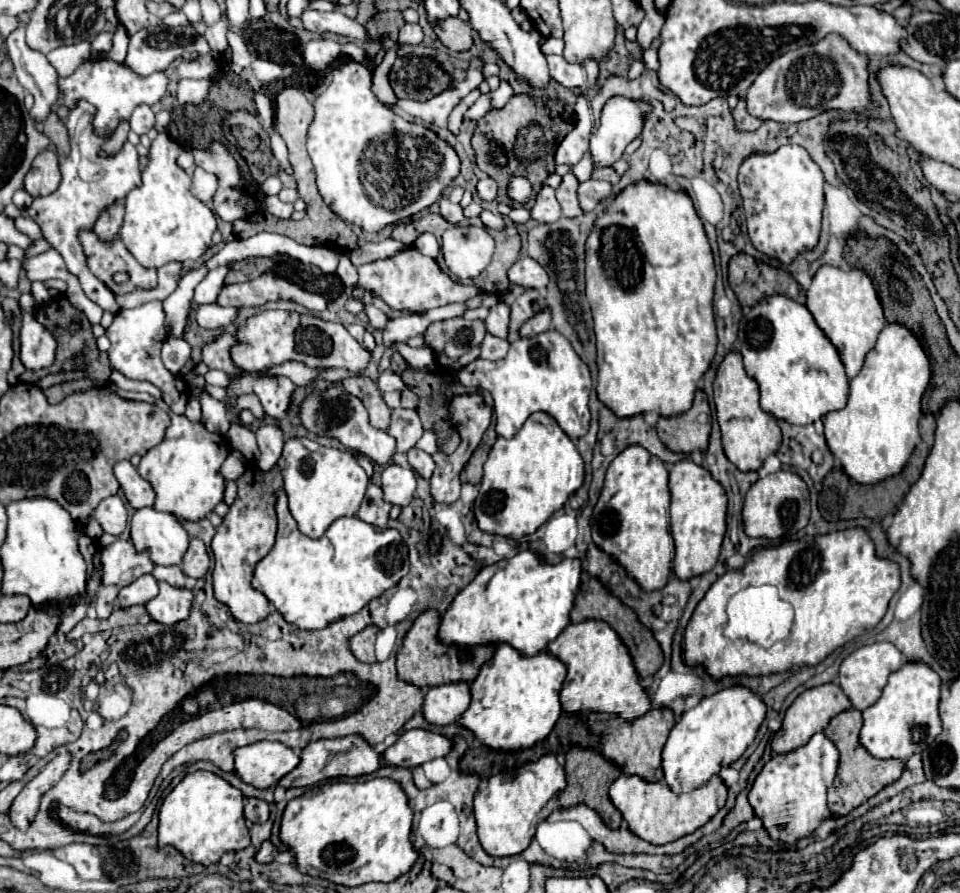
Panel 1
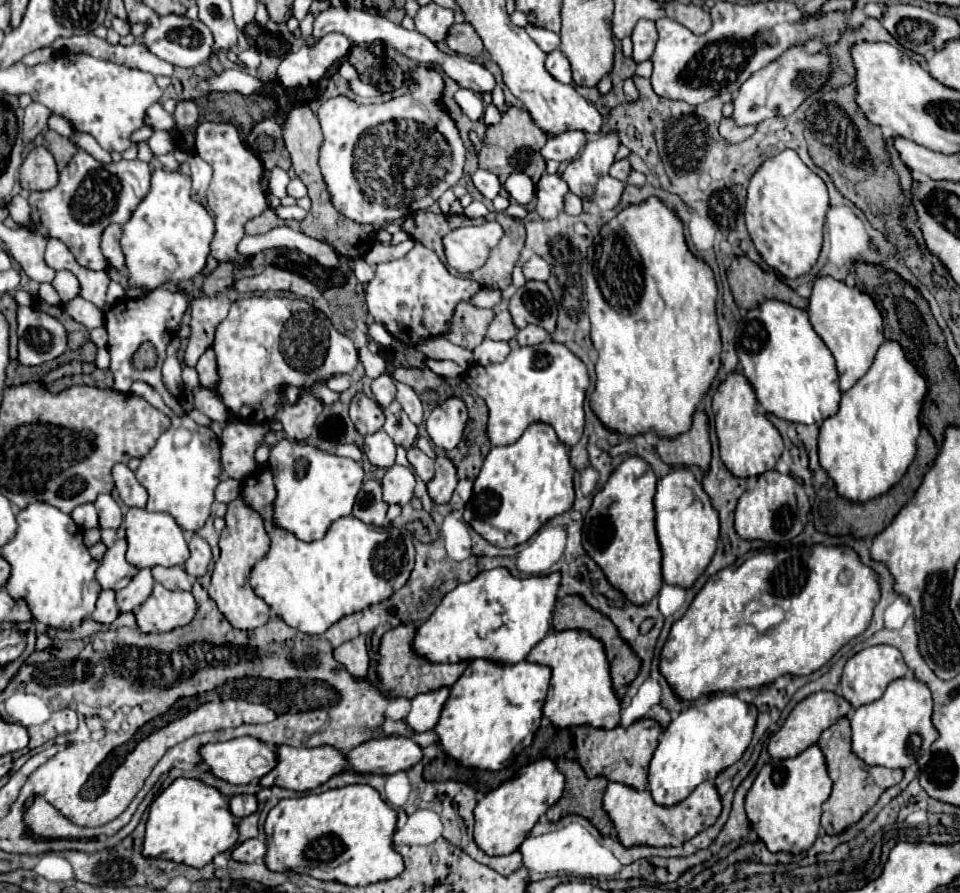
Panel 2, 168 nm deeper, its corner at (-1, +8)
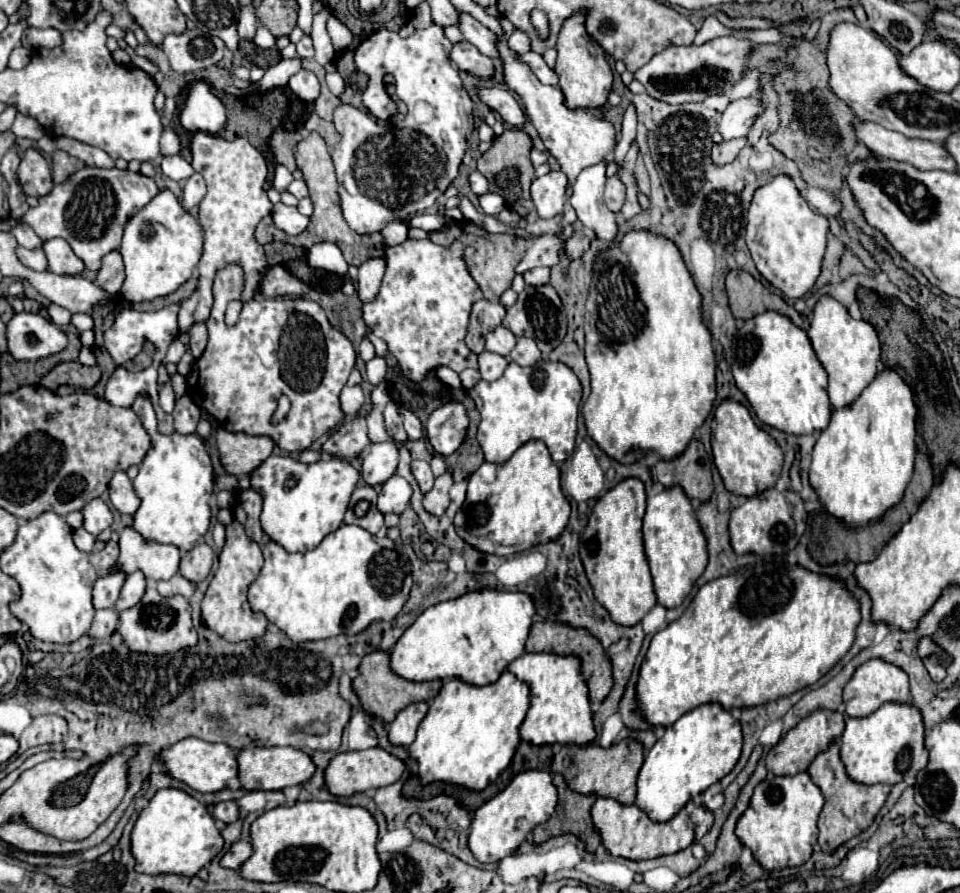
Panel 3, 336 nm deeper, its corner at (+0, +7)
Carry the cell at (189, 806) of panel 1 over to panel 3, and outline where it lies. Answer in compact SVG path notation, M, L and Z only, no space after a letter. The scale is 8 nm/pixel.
M177 788L159 790L149 804L139 814L133 832L131 832L131 854L135 858L135 870L141 874L177 874L177 876L195 876L203 866L207 866L223 850L221 832L215 826L211 810L191 798L187 792Z

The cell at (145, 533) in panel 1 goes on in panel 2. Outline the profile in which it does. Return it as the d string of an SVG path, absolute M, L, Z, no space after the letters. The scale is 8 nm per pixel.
M132 507L126 517L126 541L128 541L128 551L126 551L126 559L128 563L140 567L156 567L156 565L164 565L164 567L172 567L172 565L184 565L184 561L190 557L188 545L186 545L186 537L184 531L180 529L180 525L174 521L172 515L168 513L154 513L148 509L138 509Z

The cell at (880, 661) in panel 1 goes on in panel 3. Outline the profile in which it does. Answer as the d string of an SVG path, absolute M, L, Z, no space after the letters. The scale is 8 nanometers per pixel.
M867 660L855 670L853 678L847 682L843 690L843 702L845 702L845 714L851 718L869 716L871 712L875 712L887 702L907 704L909 702L909 678L901 668L893 664L887 664L883 660Z

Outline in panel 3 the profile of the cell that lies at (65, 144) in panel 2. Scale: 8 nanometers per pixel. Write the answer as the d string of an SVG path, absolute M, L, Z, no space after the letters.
M57 150L53 154L53 182L55 184L61 184L65 182L71 174L75 174L77 170L81 170L85 164L73 156L69 156L67 152L61 152Z

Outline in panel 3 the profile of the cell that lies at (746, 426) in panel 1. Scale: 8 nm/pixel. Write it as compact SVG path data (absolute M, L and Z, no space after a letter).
M725 400L715 410L711 446L713 446L713 462L723 478L725 488L731 494L751 498L775 486L783 466L783 450L767 432L763 432L755 424L749 410L739 402Z

